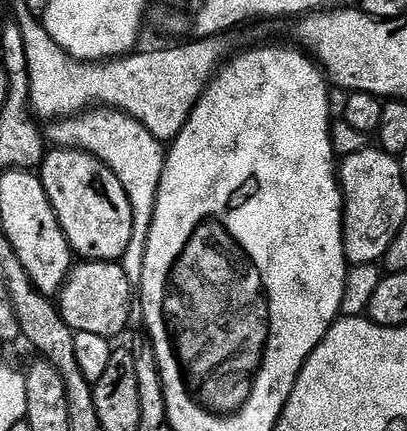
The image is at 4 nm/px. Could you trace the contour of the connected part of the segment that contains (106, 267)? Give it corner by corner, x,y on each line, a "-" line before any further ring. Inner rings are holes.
82,260
74,264
59,294
61,318
73,328
74,334
90,333
110,339
129,325
129,312
135,309
135,286
129,282
124,264
117,261

